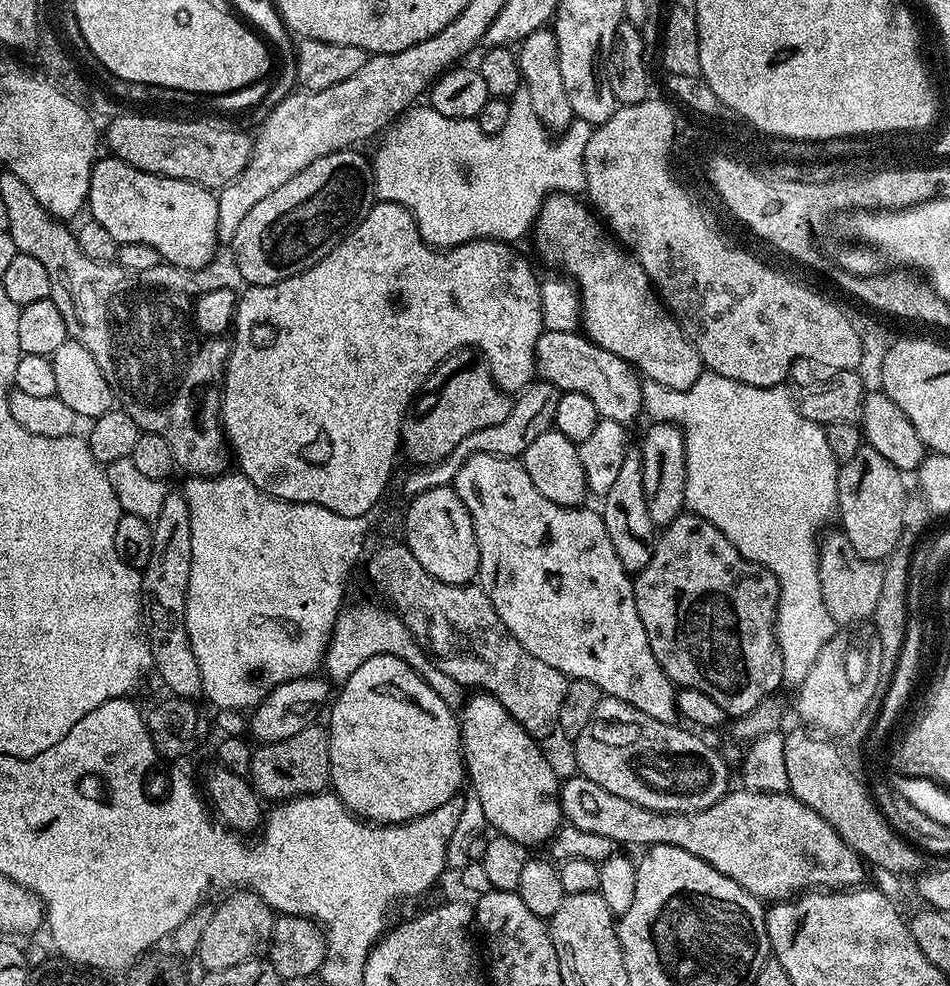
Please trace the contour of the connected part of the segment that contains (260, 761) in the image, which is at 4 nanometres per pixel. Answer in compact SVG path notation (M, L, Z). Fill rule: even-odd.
M319 723L298 730L282 742L259 745L252 753L252 770L250 783L265 801L283 802L293 796L306 796L323 792L329 787L330 754L328 753L328 729ZM268 799L268 800L267 800Z

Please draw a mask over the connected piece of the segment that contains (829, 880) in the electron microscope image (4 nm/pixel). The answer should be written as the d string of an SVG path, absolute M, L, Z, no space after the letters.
M573 774L560 785L560 815L578 830L610 838L616 846L678 846L764 902L783 902L809 890L847 890L865 883L865 861L826 818L814 814L797 796L787 791L741 791L729 791L706 810L655 812L602 790L590 778Z

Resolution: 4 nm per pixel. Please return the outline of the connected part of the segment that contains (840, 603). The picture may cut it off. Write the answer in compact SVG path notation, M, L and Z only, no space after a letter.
M842 530L829 531L820 541L820 565L818 566L818 578L822 586L822 602L826 602L826 610L830 618L838 626L844 624L860 624L871 621L881 595L883 567L877 561L862 558L854 546L850 546L850 538Z

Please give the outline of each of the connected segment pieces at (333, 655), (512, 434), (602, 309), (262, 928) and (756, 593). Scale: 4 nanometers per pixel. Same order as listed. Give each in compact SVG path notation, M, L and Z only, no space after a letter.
M356 604L353 608L348 606L341 611L332 628L332 637L328 639L328 649L324 652L322 668L325 673L328 671L327 679L333 685L343 686L350 674L354 674L354 670L362 666L362 662L375 656L393 656L402 658L402 662L409 664L449 706L459 705L462 700L460 685L454 682L454 678L442 674L442 670L432 665L432 661L418 647L410 630L406 630L406 626L400 621L400 617L387 607L384 608L379 608L376 604Z
M533 382L519 393L512 401L510 414L506 414L503 422L498 426L486 426L486 430L474 430L474 434L466 434L446 458L433 464L421 464L409 467L404 476L405 497L411 498L422 494L426 490L449 487L455 481L458 470L474 454L490 454L491 456L507 456L509 458L523 457L526 446L538 438L538 434L546 434L554 425L554 410L558 410L558 398L561 391L552 384Z
M554 192L544 200L534 225L537 250L548 256L550 263L561 264L582 289L587 335L595 344L611 348L641 377L670 386L670 390L694 386L705 371L698 350L662 303L640 263L609 235L603 223L596 222L592 228L591 216L593 209L583 199Z
M236 890L224 898L216 909L211 909L206 931L202 934L198 961L201 964L199 967L204 970L222 970L226 966L253 959L259 953L256 951L259 948L261 951L272 939L274 913L260 896L250 890Z
M685 510L674 518L674 522L667 524L663 531L659 533L654 558L650 558L650 562L646 564L641 572L635 573L632 589L636 595L638 618L642 618L642 626L646 626L646 638L650 642L650 650L654 650L654 658L658 658L662 670L671 678L673 684L680 688L702 690L702 694L710 694L710 698L714 698L714 702L718 702L718 706L722 706L724 713L732 718L754 710L754 706L758 706L762 701L769 699L775 693L772 691L784 684L782 654L776 641L775 625L776 607L780 601L778 578L770 570L763 568L762 565L747 560L732 545L730 538L726 538L726 534L722 534L722 530L718 530L718 526L706 522L706 518L696 516L693 512Z

